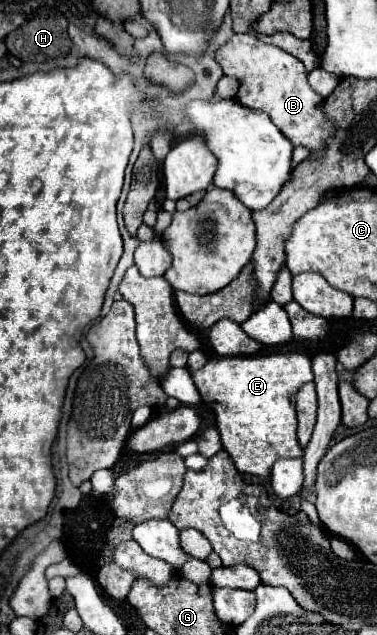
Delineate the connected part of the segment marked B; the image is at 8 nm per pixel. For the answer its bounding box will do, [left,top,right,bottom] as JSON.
[217,35,333,153]

